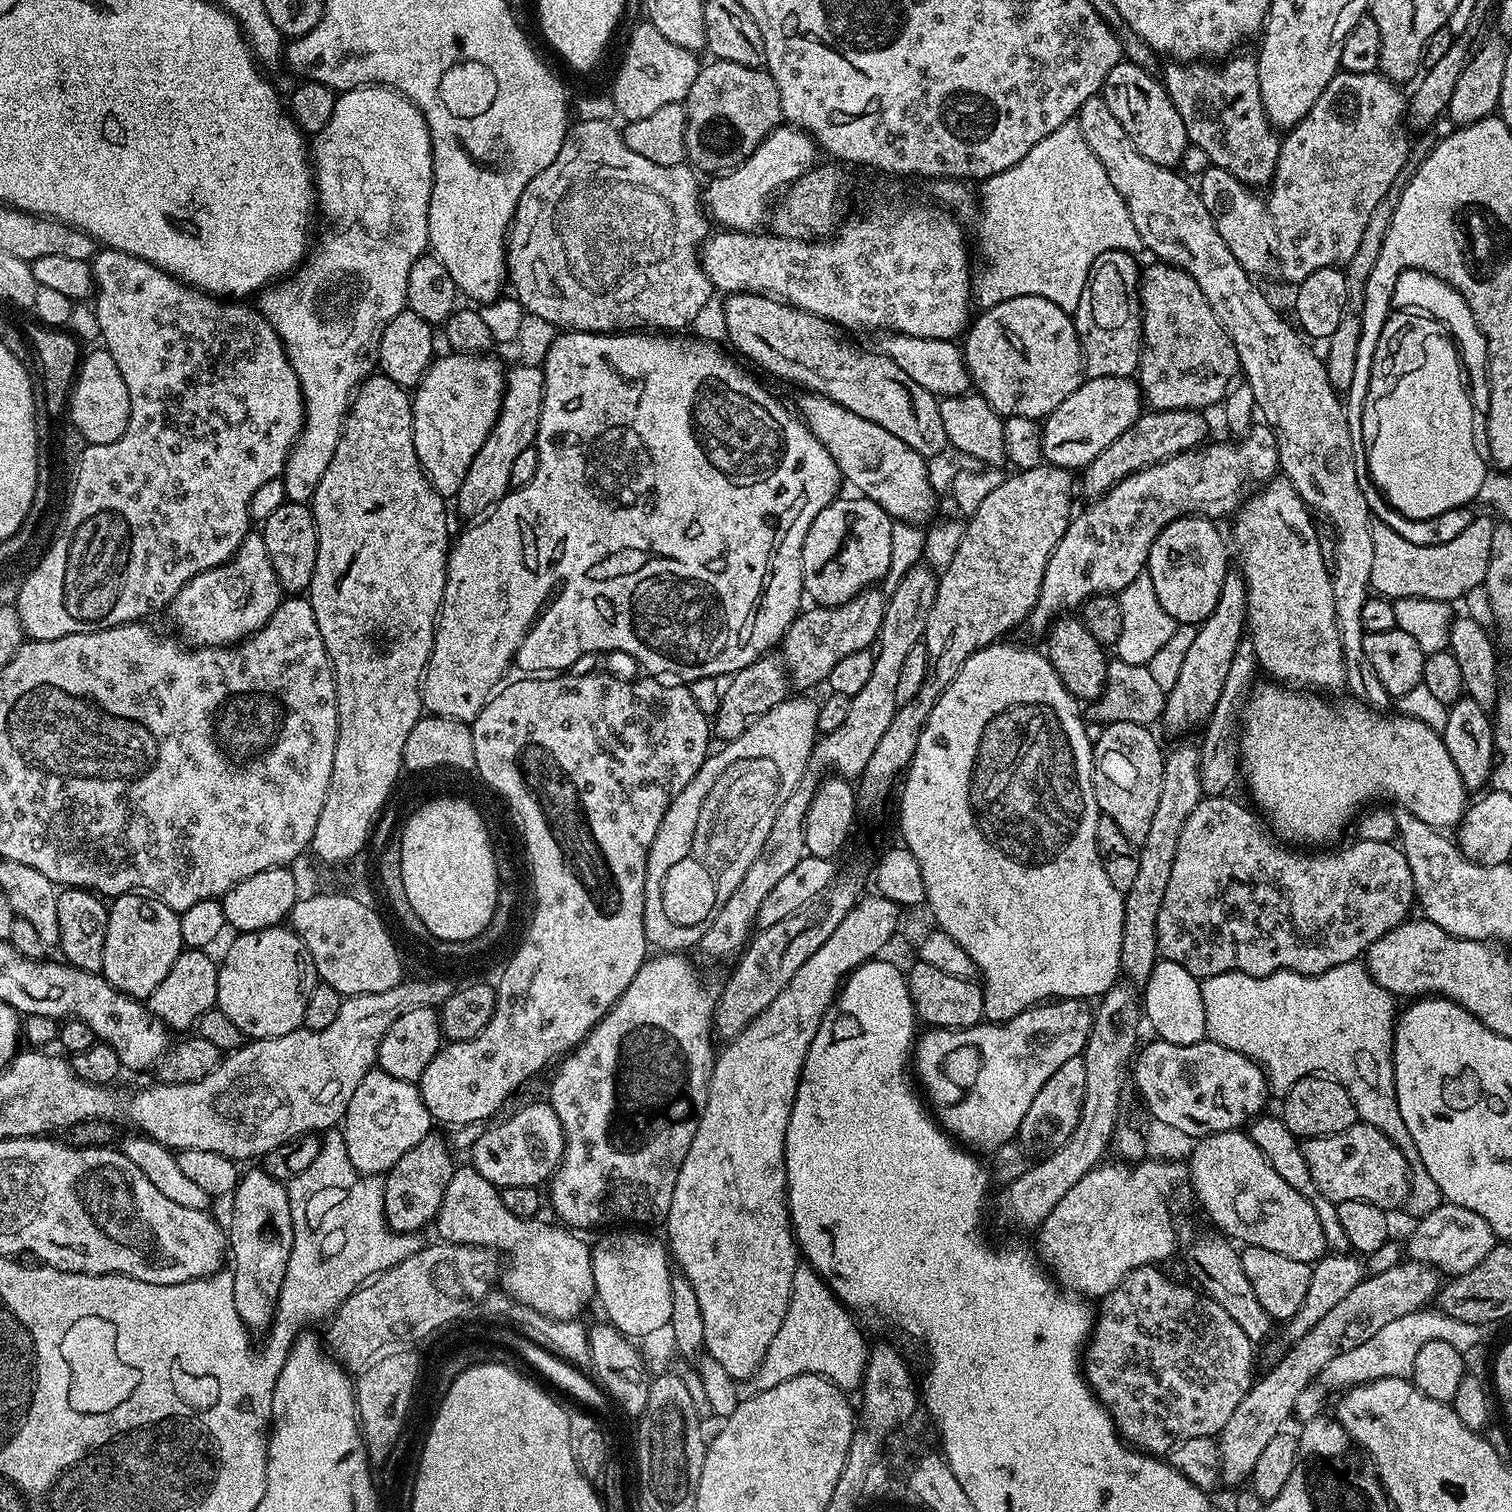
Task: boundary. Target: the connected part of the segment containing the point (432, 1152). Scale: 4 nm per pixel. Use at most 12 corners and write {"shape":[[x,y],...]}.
{"shape":[[429,1134],[383,1177],[393,1232],[435,1219],[456,1169]]}

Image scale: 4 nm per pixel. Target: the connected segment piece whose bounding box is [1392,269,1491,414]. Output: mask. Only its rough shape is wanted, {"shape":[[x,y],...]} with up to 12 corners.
{"shape":[[1428,272],[1400,273],[1397,311],[1448,329],[1460,350],[1477,413],[1489,406],[1488,343],[1455,285]]}

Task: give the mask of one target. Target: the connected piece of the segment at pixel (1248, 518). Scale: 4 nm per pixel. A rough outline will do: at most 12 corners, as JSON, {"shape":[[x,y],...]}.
{"shape":[[1294,486],[1235,513],[1256,662],[1344,683],[1332,574]]}

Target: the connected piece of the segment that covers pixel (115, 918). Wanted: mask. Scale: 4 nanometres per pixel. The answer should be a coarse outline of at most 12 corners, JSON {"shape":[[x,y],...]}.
{"shape":[[128,892],[108,910],[103,977],[146,998],[184,943],[181,917]]}

